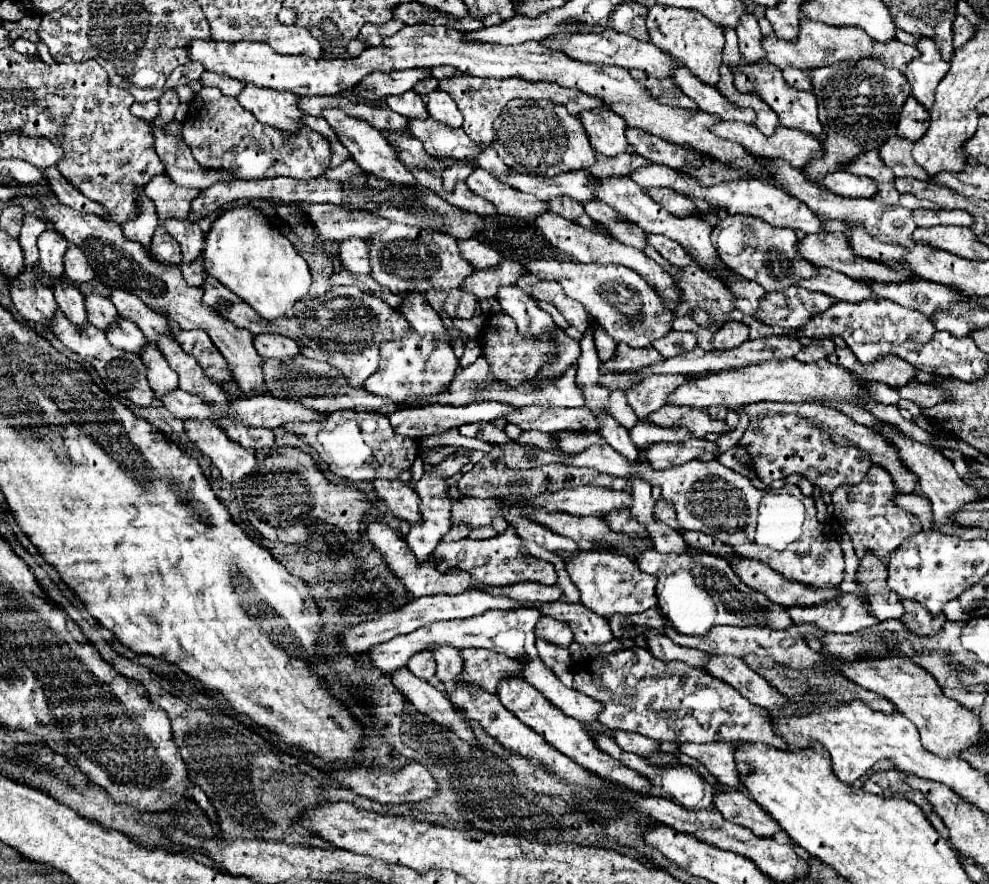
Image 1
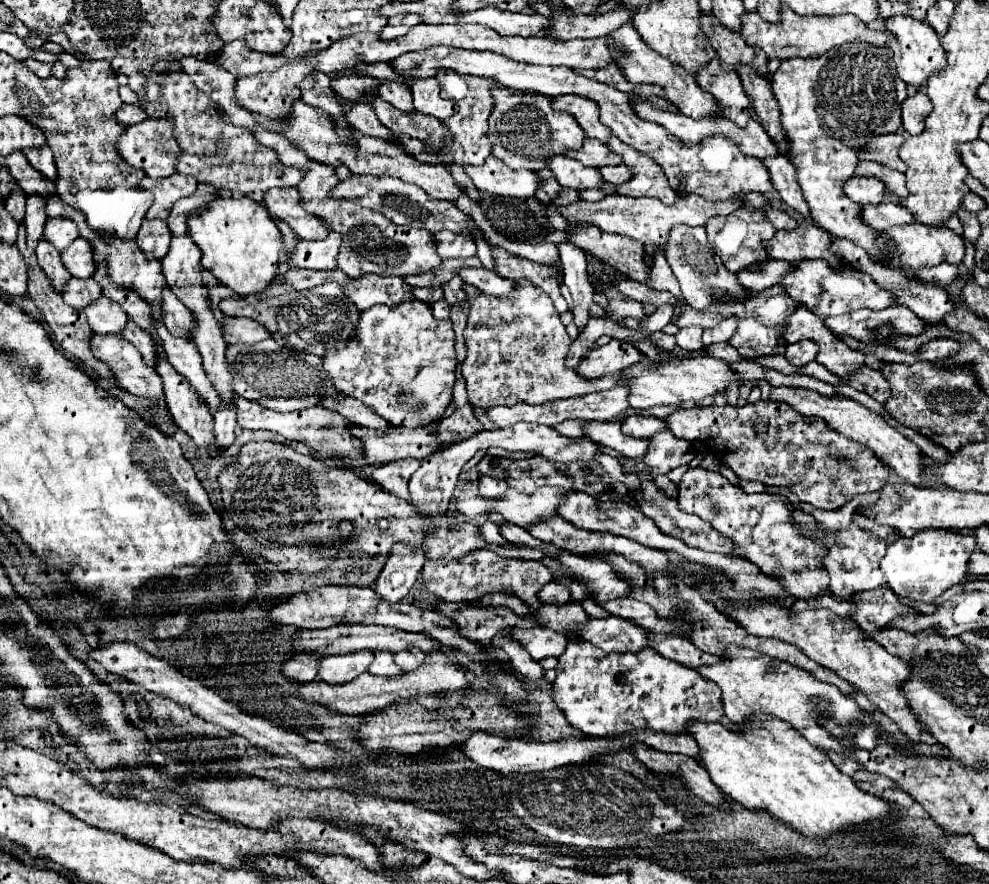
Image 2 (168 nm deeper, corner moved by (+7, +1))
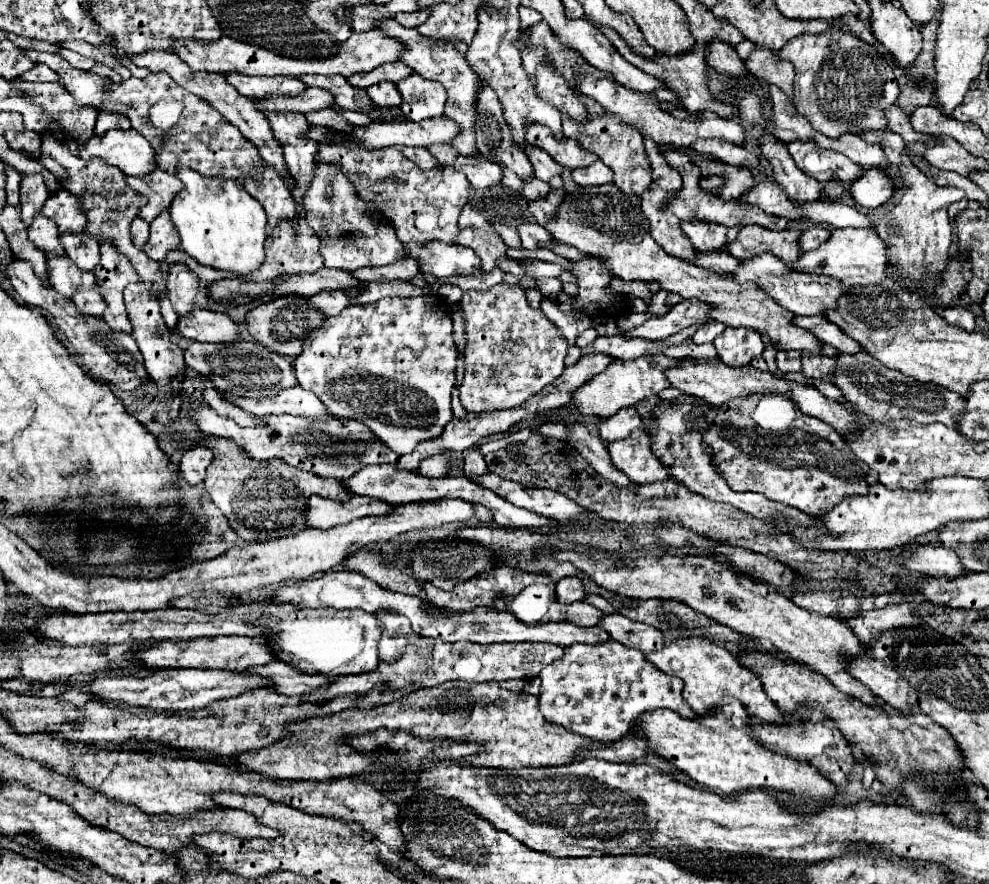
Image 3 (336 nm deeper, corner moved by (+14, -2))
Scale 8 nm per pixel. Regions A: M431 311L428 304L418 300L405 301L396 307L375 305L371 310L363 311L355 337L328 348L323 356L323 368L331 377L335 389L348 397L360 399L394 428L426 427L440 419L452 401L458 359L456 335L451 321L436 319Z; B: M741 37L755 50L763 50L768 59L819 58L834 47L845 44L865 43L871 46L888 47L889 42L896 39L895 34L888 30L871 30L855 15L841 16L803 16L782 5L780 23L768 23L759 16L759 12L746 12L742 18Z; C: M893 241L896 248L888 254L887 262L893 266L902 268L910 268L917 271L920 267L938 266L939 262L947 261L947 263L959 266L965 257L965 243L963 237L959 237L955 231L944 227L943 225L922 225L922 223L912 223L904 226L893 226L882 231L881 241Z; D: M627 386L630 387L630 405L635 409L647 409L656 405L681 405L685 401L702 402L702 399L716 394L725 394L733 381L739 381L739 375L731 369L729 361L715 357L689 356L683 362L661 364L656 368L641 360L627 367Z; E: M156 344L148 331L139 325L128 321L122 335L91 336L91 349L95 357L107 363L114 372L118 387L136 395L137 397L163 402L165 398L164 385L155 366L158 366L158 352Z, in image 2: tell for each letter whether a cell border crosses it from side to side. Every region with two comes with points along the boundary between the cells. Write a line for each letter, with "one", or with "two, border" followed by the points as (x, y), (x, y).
A: one
B: one
C: one
D: one
E: two, border (122, 335), (135, 347), (142, 360), (148, 366), (154, 368)

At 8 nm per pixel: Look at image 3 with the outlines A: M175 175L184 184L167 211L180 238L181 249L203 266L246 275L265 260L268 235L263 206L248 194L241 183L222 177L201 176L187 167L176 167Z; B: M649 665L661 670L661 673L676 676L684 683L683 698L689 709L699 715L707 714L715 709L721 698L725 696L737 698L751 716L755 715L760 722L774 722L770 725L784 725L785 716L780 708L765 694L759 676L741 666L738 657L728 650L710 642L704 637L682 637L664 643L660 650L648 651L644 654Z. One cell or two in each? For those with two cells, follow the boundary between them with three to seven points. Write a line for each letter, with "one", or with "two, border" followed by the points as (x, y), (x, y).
A: one
B: one

